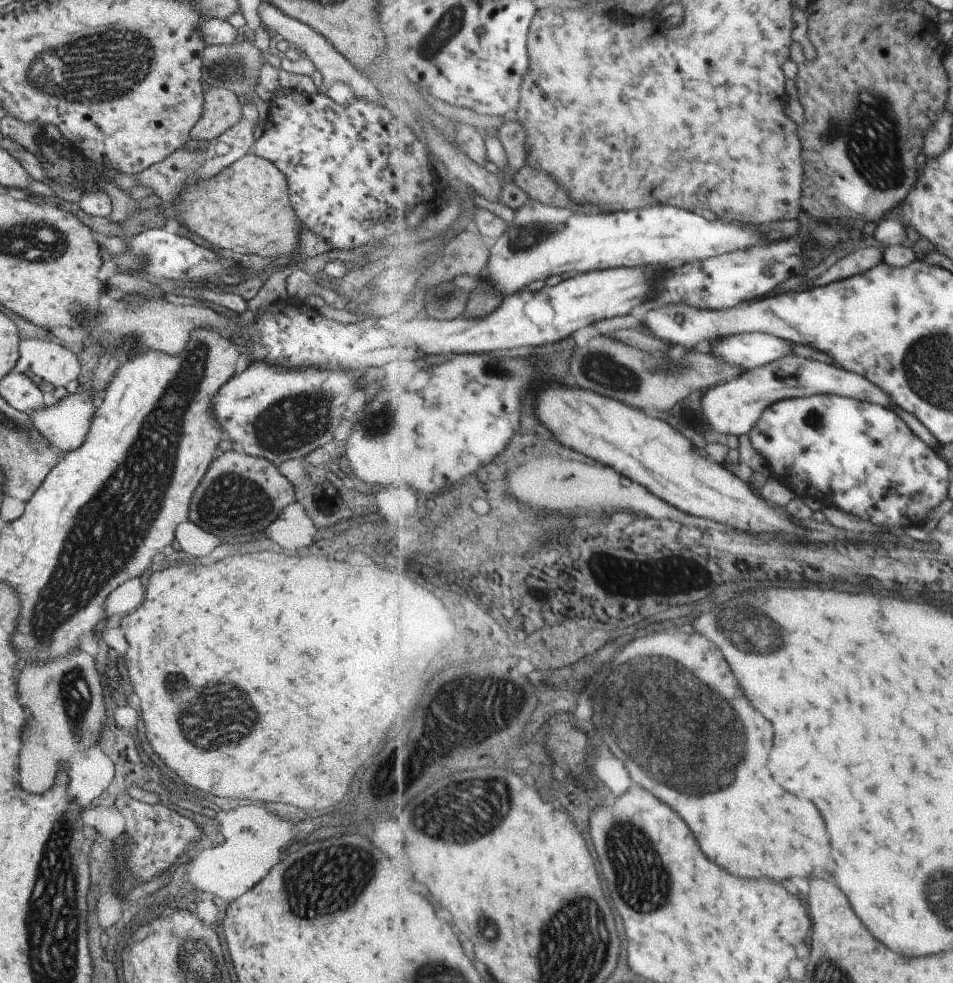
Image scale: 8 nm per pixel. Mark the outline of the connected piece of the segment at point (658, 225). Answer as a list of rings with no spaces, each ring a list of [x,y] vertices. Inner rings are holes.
[[[530,199],[533,204],[515,212],[508,229],[489,249],[488,263],[481,270],[480,282],[475,289],[488,285],[499,290],[505,300],[551,274],[567,272],[577,276],[591,270],[643,264],[673,264],[677,267],[765,242],[765,236],[757,230],[741,230],[719,218],[707,220],[699,212],[677,210],[673,205],[651,205],[651,208],[613,214],[585,214]]]

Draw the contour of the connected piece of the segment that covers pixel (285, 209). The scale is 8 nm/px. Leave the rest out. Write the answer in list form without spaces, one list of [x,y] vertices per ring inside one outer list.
[[[251,151],[210,179],[198,176],[192,182],[181,191],[173,207],[175,220],[189,232],[219,250],[257,254],[267,260],[281,256],[291,264],[297,262],[289,256],[297,252],[301,224],[288,199],[285,175],[273,163]]]

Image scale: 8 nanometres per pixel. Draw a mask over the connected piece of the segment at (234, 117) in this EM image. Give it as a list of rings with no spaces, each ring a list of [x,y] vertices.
[[[208,87],[202,94],[202,111],[188,138],[206,144],[230,129],[241,118],[237,95],[223,87]]]

